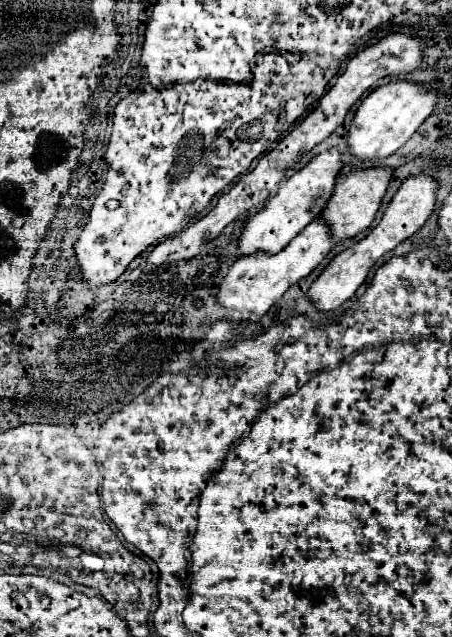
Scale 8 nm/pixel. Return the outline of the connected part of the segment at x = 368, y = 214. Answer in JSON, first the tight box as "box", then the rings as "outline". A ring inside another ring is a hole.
{"box":[320,165,394,243],"outline":[[[344,165],[344,169],[338,175],[338,183],[336,183],[336,191],[330,197],[330,203],[326,207],[326,211],[322,211],[320,217],[326,219],[326,223],[334,229],[332,235],[336,243],[340,243],[342,239],[354,237],[360,231],[364,231],[366,227],[370,227],[370,223],[374,221],[382,197],[388,191],[388,183],[390,177],[394,173],[394,167],[356,167],[356,165]]]}

